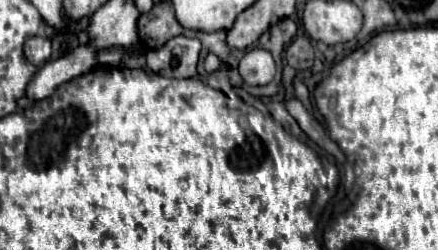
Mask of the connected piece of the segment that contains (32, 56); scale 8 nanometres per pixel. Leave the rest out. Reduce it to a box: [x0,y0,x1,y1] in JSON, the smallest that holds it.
[23,36,51,66]

